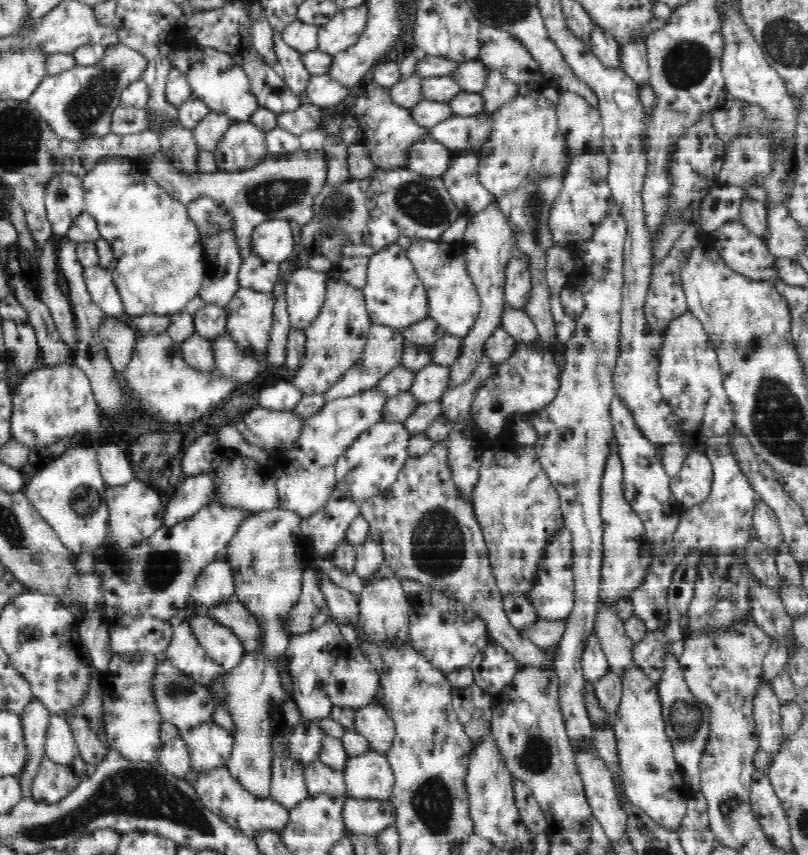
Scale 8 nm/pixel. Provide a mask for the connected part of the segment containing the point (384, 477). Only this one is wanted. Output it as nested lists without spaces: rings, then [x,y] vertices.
[[[382,420],[371,426],[368,432],[359,436],[358,440],[350,448],[346,448],[346,452],[338,458],[335,468],[337,487],[348,491],[348,495],[359,502],[390,488],[410,457],[408,450],[412,436],[404,423]]]

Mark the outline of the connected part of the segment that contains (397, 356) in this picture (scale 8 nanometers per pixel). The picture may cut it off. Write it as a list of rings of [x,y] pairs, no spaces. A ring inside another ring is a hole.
[[[372,324],[370,332],[368,332],[368,340],[366,340],[359,359],[348,370],[342,373],[342,376],[340,376],[332,388],[324,393],[325,396],[330,401],[378,389],[383,382],[384,376],[394,368],[402,365],[405,346],[406,340],[402,335],[402,331],[394,330],[390,326],[383,324],[382,326],[374,326]]]

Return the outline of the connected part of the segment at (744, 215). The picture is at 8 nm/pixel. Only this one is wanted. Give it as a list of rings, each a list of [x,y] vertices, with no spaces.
[[[746,196],[746,199],[742,202],[739,220],[748,234],[756,237],[764,247],[771,246],[770,219],[768,219],[768,211],[765,210],[763,202],[752,200]]]

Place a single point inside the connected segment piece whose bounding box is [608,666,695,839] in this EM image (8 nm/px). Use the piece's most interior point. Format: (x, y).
(652, 781)

